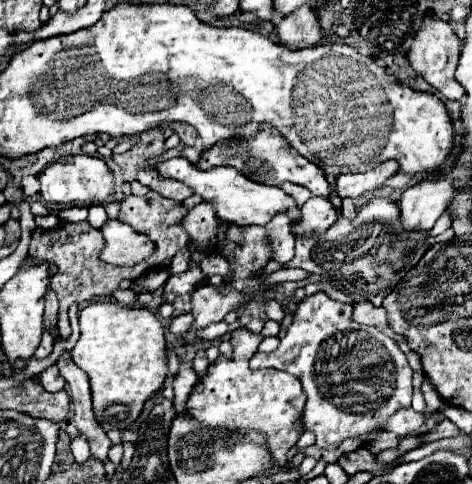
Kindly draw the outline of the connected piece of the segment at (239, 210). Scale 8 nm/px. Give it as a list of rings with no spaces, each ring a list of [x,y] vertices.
[[[171,158],[167,162],[161,162],[155,166],[159,170],[161,176],[165,178],[175,178],[187,186],[193,188],[193,192],[197,196],[201,196],[205,202],[211,202],[215,208],[215,214],[219,220],[223,222],[235,222],[239,226],[265,226],[275,214],[279,212],[287,212],[289,214],[289,222],[297,222],[301,218],[301,210],[297,208],[295,200],[285,194],[281,188],[275,186],[265,186],[259,182],[253,182],[249,178],[245,178],[241,172],[233,170],[233,168],[211,168],[211,170],[199,170],[195,168],[189,160],[185,158]]]

